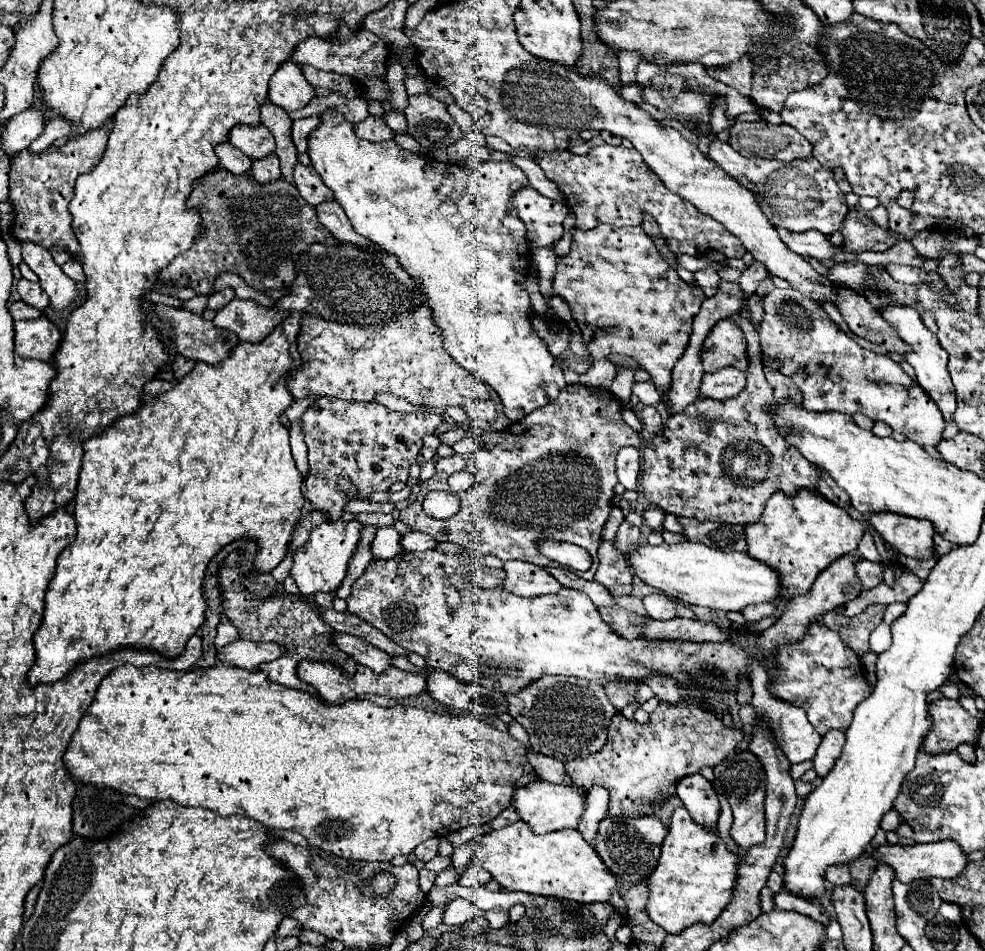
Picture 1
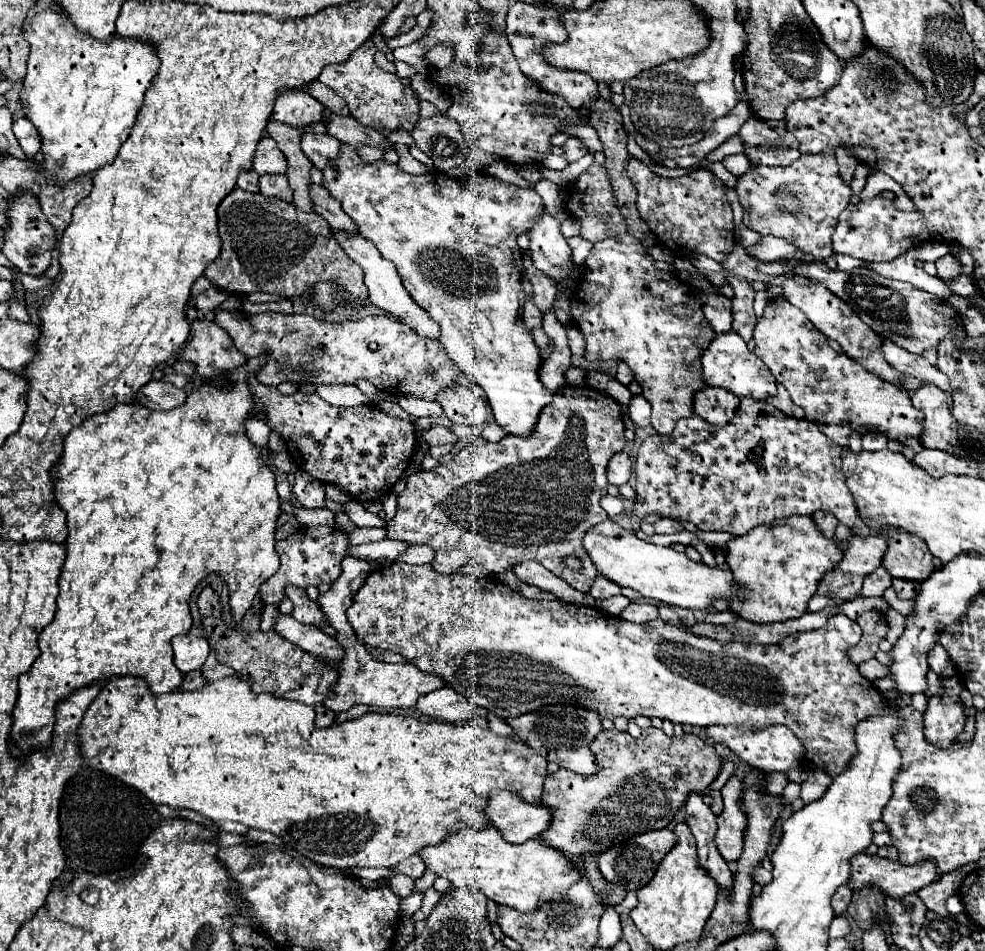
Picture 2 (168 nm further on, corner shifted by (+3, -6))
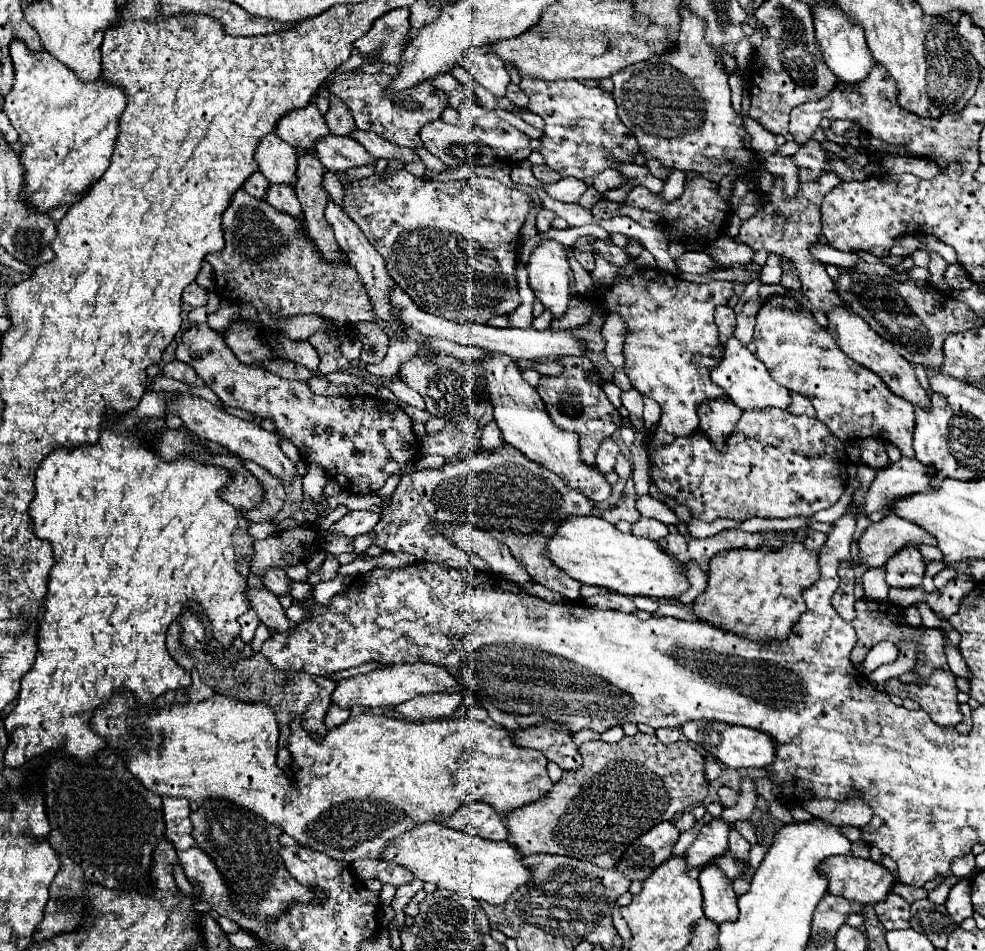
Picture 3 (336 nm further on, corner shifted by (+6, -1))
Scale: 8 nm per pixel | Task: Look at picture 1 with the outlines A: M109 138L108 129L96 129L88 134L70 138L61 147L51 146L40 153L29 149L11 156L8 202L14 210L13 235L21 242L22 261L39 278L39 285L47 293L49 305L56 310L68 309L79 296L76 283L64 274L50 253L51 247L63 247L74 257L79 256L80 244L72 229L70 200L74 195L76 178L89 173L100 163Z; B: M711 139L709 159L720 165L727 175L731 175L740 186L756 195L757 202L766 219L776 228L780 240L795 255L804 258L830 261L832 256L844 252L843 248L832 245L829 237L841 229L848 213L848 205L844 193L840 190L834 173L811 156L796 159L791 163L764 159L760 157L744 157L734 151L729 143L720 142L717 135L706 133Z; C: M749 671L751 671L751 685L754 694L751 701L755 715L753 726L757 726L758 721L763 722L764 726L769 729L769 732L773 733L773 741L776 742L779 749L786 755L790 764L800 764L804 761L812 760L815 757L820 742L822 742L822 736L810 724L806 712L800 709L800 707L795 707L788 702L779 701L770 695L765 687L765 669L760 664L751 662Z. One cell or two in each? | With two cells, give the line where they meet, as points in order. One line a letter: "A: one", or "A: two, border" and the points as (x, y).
A: two, border (21, 242), (28, 241), (40, 244), (49, 250)
B: two, border (776, 228), (782, 226), (795, 232), (814, 229), (825, 234), (828, 238)
C: one

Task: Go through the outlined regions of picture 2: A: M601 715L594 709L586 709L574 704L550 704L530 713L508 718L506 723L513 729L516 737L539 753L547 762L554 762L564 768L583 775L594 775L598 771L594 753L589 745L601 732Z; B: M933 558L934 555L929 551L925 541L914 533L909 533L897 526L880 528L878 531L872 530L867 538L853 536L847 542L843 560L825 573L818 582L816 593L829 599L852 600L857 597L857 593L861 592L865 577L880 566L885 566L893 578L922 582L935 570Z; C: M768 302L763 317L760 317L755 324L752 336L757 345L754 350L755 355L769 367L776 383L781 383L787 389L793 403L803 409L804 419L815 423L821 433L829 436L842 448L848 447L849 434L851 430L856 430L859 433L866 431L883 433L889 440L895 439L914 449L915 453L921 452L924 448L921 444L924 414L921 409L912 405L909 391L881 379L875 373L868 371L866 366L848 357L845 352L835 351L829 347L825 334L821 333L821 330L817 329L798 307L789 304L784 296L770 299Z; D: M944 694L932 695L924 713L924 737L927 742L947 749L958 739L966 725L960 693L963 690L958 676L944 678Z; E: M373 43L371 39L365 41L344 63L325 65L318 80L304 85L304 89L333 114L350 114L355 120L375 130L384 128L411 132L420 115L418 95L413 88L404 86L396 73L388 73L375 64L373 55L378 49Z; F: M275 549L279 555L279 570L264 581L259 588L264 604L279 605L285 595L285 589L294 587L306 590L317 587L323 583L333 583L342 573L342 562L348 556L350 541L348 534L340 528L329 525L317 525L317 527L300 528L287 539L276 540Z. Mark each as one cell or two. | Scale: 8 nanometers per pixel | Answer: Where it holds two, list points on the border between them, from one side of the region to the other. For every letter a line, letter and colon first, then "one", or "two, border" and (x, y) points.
A: one
B: two, border (876, 531), (886, 538), (886, 548), (881, 560), (882, 565)
C: one
D: one
E: two, border (318, 81), (332, 88), (346, 102), (350, 113)
F: one

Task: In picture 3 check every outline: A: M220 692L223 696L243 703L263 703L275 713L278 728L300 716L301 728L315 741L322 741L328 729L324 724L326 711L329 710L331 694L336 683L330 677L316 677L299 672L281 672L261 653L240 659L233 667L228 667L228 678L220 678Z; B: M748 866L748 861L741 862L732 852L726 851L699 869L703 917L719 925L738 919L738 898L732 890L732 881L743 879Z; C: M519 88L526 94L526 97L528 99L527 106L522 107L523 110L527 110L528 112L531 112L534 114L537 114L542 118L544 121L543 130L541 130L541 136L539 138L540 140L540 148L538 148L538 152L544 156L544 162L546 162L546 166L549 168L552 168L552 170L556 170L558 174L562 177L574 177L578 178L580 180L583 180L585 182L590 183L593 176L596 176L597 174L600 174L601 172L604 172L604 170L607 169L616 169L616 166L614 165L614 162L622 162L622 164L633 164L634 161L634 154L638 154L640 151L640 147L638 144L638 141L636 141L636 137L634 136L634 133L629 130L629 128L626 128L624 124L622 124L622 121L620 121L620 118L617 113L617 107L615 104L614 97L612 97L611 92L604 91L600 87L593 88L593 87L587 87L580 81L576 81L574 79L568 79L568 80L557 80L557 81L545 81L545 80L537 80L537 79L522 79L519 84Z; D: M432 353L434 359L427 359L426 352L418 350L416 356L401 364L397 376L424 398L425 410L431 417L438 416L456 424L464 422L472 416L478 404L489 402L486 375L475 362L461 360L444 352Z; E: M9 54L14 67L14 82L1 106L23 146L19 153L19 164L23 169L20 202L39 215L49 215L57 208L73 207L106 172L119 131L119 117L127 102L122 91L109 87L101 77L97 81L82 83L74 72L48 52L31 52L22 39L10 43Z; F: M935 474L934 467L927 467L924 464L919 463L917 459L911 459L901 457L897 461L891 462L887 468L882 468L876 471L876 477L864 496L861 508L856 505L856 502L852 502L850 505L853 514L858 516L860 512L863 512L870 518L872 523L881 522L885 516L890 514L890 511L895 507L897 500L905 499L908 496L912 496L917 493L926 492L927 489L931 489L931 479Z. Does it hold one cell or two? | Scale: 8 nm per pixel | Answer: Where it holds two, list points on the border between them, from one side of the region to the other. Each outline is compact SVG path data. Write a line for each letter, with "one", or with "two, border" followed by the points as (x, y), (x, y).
A: one
B: two, border (709, 865), (715, 865), (731, 881)
C: one
D: one
E: one
F: one

